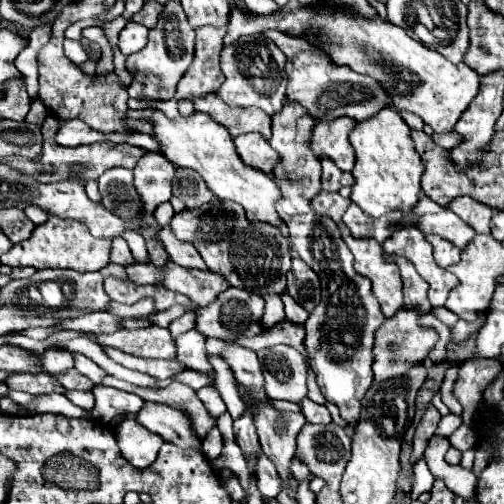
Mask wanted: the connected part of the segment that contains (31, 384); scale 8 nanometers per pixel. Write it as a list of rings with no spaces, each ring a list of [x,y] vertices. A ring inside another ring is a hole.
[[[12,374],[5,383],[10,390],[22,390],[36,396],[48,392],[66,392],[50,374]]]

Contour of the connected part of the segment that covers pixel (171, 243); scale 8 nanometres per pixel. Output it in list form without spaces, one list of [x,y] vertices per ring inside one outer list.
[[[164,226],[160,232],[160,240],[164,244],[164,248],[170,254],[170,260],[178,266],[186,266],[186,268],[198,268],[204,270],[206,264],[202,260],[202,256],[198,256],[198,250],[194,248],[194,244],[190,242],[182,242],[172,234],[170,226]]]

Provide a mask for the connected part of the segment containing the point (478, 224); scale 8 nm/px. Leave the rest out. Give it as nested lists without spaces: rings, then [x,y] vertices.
[[[470,196],[454,198],[448,204],[448,208],[454,214],[458,214],[470,228],[474,228],[476,234],[490,234],[490,218],[496,212],[494,208],[490,208],[490,206],[482,204],[482,202],[476,202]]]

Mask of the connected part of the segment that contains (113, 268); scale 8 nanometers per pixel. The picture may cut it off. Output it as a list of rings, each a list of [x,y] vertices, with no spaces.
[[[109,263],[106,267],[100,270],[100,273],[102,274],[104,279],[106,279],[109,276],[115,276],[119,279],[128,278],[125,268],[113,263]]]

